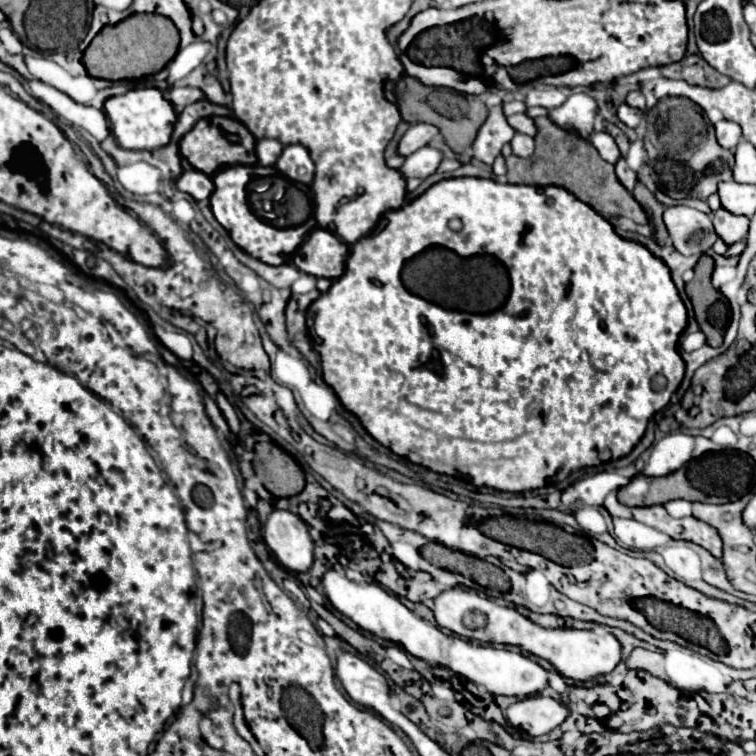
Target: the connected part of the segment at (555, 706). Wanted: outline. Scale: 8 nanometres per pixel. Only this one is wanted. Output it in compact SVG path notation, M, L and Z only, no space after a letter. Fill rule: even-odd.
M538 694L508 706L504 710L504 716L512 728L520 728L528 736L538 738L562 724L568 716L568 708L554 698L544 698Z

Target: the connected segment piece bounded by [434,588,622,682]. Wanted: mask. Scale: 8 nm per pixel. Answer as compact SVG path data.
M452 588L442 592L434 600L434 618L440 628L454 632L460 638L478 640L478 642L496 642L520 646L524 652L530 652L538 658L548 660L562 676L576 682L588 682L602 674L608 674L620 662L620 642L610 632L596 630L546 630L524 618L512 606L500 606L488 598L478 596L472 590Z

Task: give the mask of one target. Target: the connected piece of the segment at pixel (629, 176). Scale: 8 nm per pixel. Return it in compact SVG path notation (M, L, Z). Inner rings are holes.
M620 158L620 160L616 162L616 176L618 176L620 184L622 184L628 192L634 190L634 186L636 186L636 172L632 172L632 170L628 168L628 164L626 164L624 158Z

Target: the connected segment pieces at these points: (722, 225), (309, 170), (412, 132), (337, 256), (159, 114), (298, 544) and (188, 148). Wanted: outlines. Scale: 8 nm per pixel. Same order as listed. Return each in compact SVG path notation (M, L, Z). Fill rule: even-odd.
M724 208L714 212L716 234L728 246L732 246L734 242L740 242L742 238L746 238L748 226L750 226L750 220L746 216L734 216L734 214L726 212Z
M302 144L284 146L280 158L276 160L276 168L294 182L310 184L314 178L314 162Z
M412 124L406 134L400 138L396 152L400 156L410 156L412 152L424 148L434 136L438 136L438 128L432 124Z
M314 228L294 250L292 262L306 274L336 280L344 274L348 246L332 232Z
M158 88L130 90L122 96L112 96L104 102L104 114L110 122L110 130L120 148L126 150L154 150L170 142L172 126L176 122L174 106L164 100L164 94Z
M272 510L262 526L262 538L284 568L292 572L310 570L314 560L314 542L300 516L288 510Z
M214 116L214 118L206 118L206 120L198 120L198 124L180 140L180 154L200 172L212 176L214 172L226 168L226 166L234 166L234 164L250 164L254 166L258 162L256 152L256 138L250 136L248 128L244 124L240 124L234 118L224 118L224 116ZM228 136L236 136L236 142L230 142Z

